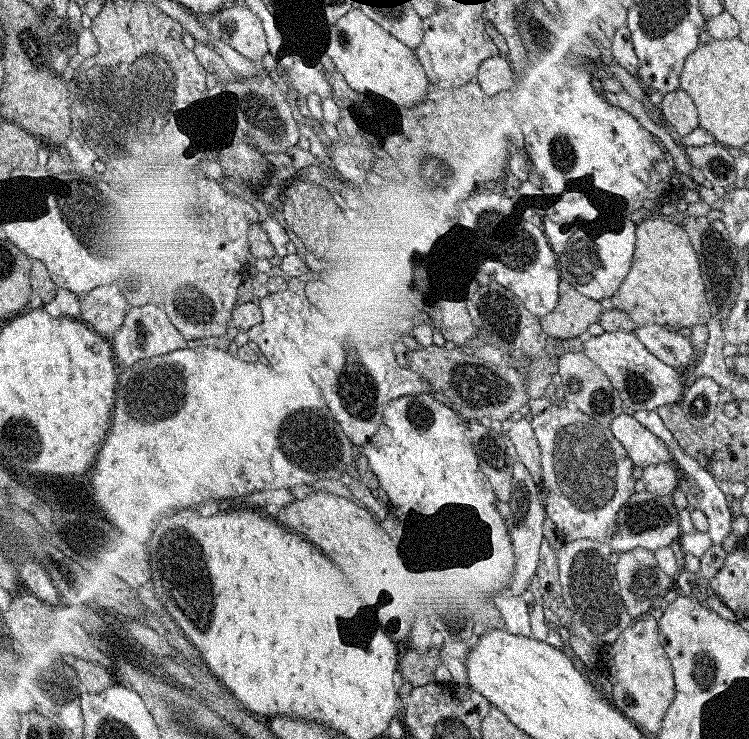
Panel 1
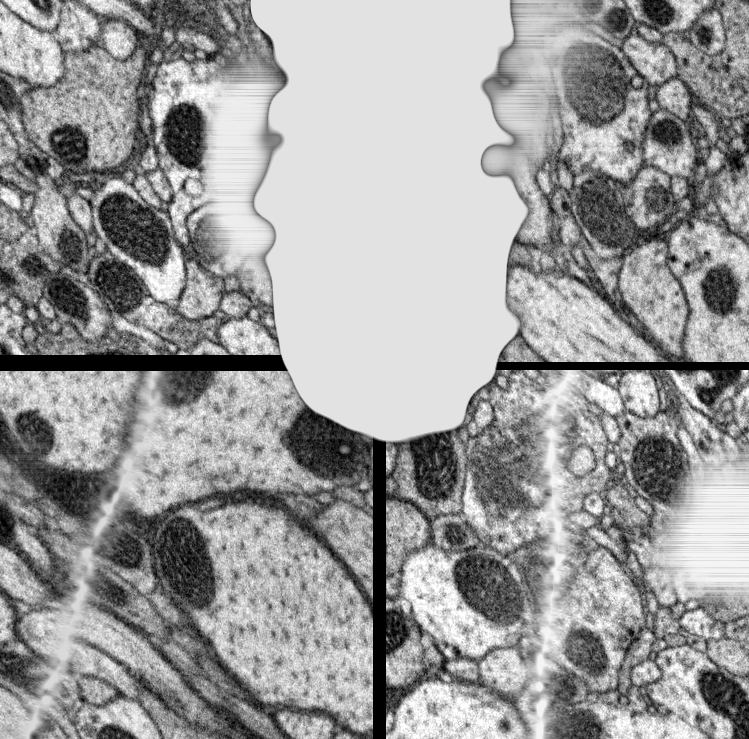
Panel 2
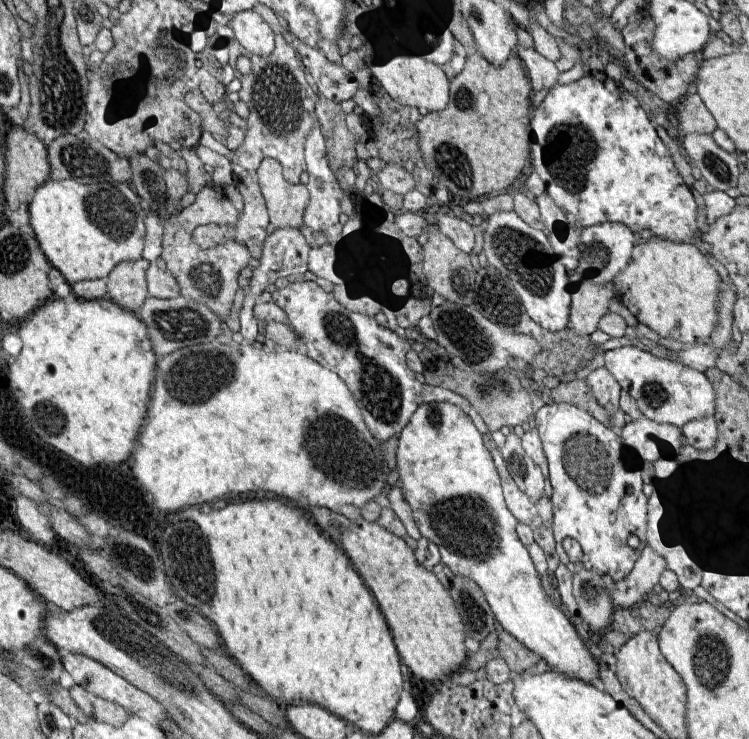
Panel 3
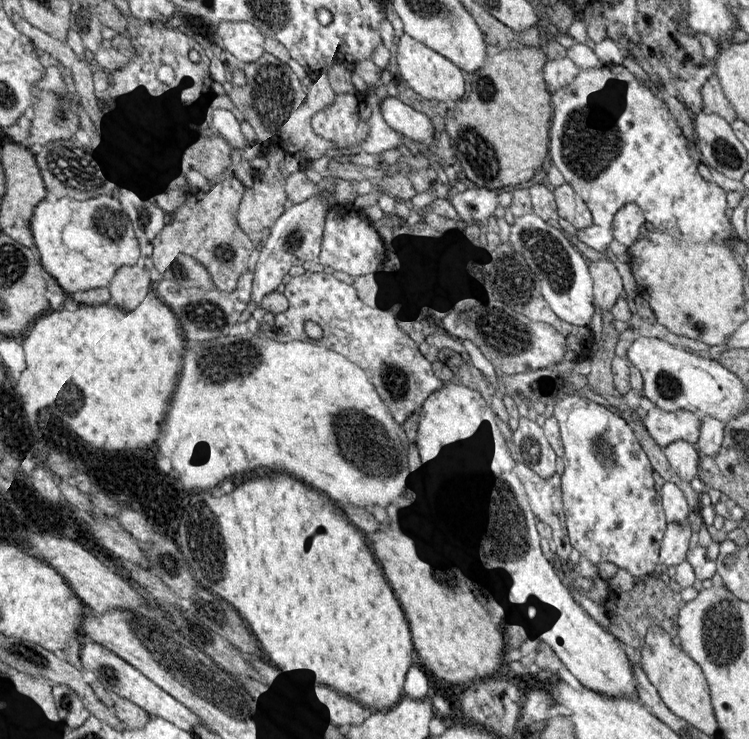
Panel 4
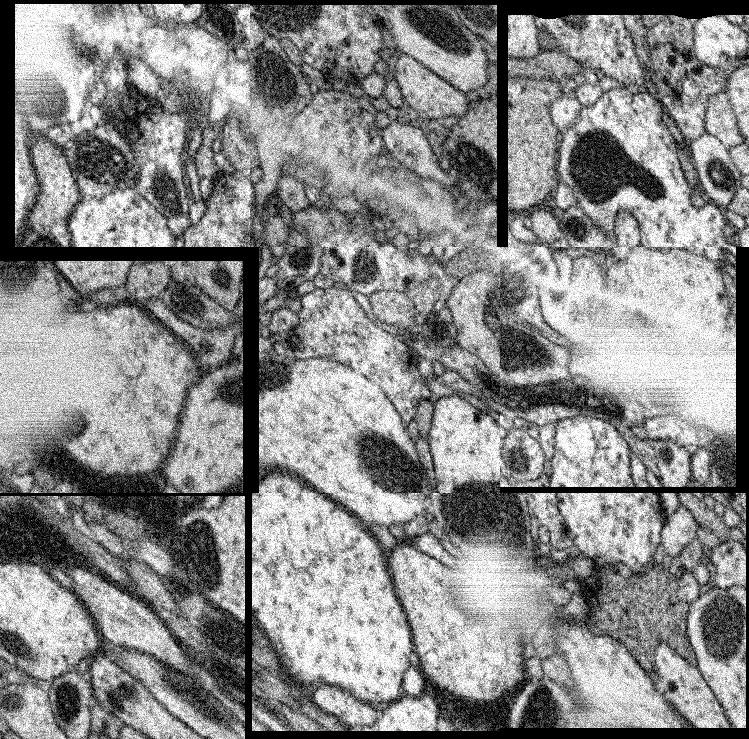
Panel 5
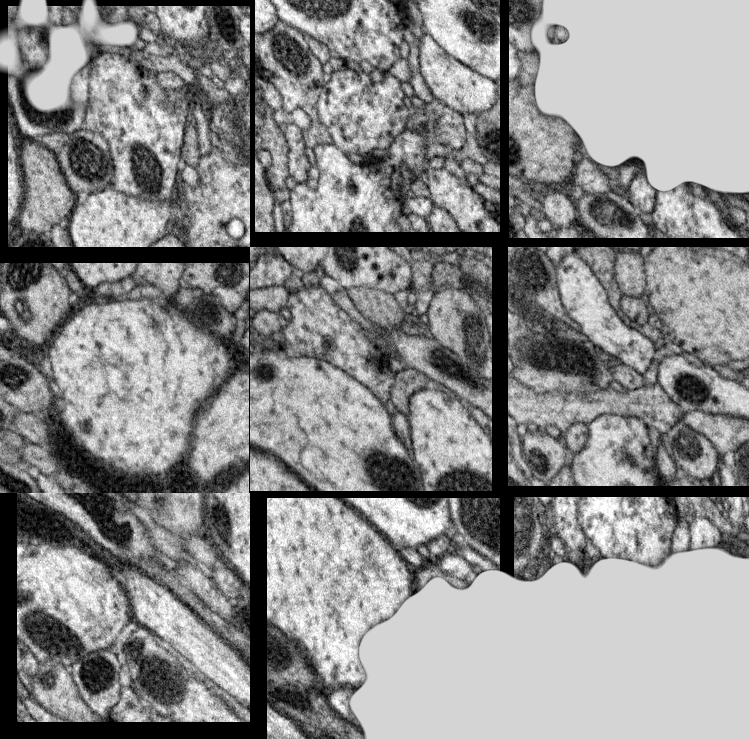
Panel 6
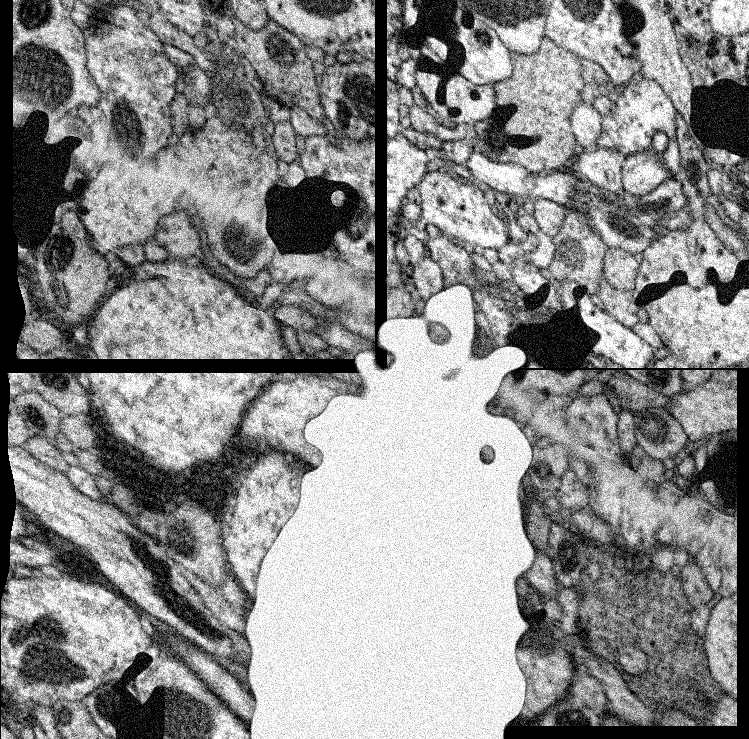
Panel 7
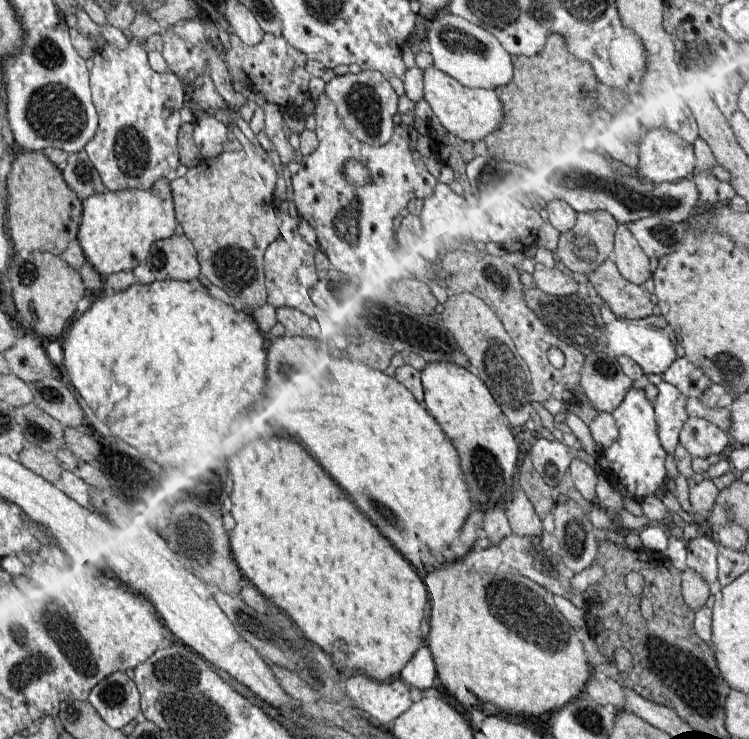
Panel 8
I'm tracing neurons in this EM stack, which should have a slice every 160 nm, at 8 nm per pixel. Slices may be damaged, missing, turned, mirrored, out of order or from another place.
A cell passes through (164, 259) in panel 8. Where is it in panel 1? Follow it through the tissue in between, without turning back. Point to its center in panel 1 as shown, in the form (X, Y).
(105, 308)

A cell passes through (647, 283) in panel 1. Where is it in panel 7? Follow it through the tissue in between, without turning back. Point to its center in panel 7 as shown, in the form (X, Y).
(710, 309)

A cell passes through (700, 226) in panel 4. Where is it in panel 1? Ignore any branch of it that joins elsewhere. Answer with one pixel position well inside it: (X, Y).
(595, 161)

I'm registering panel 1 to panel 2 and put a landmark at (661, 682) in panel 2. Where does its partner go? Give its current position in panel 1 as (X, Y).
(271, 325)

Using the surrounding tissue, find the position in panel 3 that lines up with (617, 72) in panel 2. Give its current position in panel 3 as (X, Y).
(606, 456)

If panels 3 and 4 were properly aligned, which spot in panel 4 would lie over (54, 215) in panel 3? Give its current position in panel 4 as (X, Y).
(45, 226)

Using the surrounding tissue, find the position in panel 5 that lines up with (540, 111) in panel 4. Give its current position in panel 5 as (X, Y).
(534, 134)

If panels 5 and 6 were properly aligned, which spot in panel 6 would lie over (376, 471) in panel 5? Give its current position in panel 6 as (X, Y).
(353, 466)

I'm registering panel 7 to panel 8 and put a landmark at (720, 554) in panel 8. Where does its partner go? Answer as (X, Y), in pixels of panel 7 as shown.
(723, 566)

